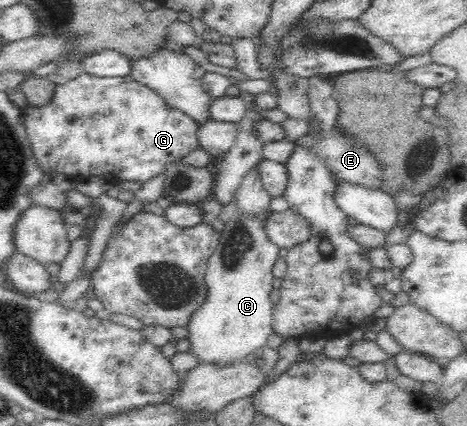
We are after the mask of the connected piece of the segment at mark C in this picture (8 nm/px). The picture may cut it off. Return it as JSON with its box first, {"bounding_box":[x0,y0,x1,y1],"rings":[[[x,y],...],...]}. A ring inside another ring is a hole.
{"bounding_box":[186,208,280,363],"rings":[[[270,208],[261,214],[238,211],[236,216],[225,222],[220,232],[219,244],[207,262],[207,302],[191,316],[189,326],[186,327],[189,332],[186,338],[191,341],[189,351],[199,355],[200,363],[222,363],[240,359],[267,343],[267,338],[273,334],[274,304],[269,299],[269,292],[272,290],[273,266],[278,260],[280,248],[267,235],[267,218],[271,213]]]}

